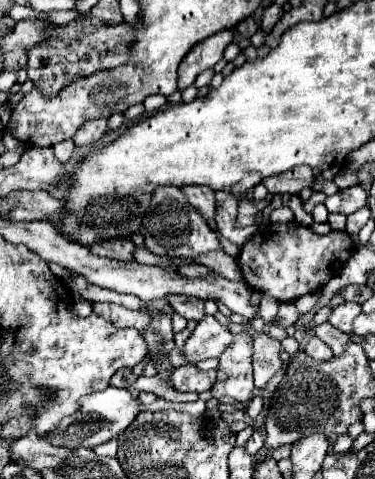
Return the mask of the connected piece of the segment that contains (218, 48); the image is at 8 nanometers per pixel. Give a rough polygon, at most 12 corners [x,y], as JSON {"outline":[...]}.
{"outline":[[222,30],[198,42],[180,62],[178,90],[222,58],[234,40]]}

